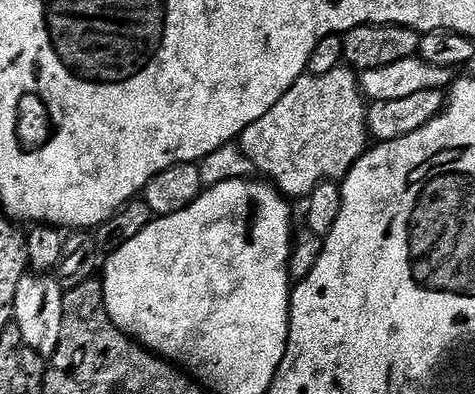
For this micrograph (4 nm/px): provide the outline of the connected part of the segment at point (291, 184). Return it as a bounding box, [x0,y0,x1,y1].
[239,65,368,199]

